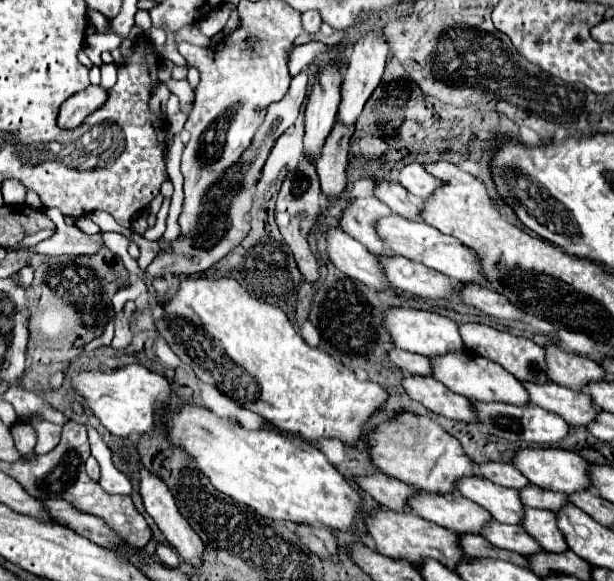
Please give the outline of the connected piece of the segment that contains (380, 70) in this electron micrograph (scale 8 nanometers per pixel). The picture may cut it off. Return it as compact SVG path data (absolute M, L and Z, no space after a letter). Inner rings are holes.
M368 30L360 36L360 40L354 44L350 64L346 70L346 76L342 80L342 100L336 112L336 118L342 120L342 124L356 124L366 100L372 96L376 86L380 84L380 78L384 74L384 64L388 58L388 44L380 30Z

